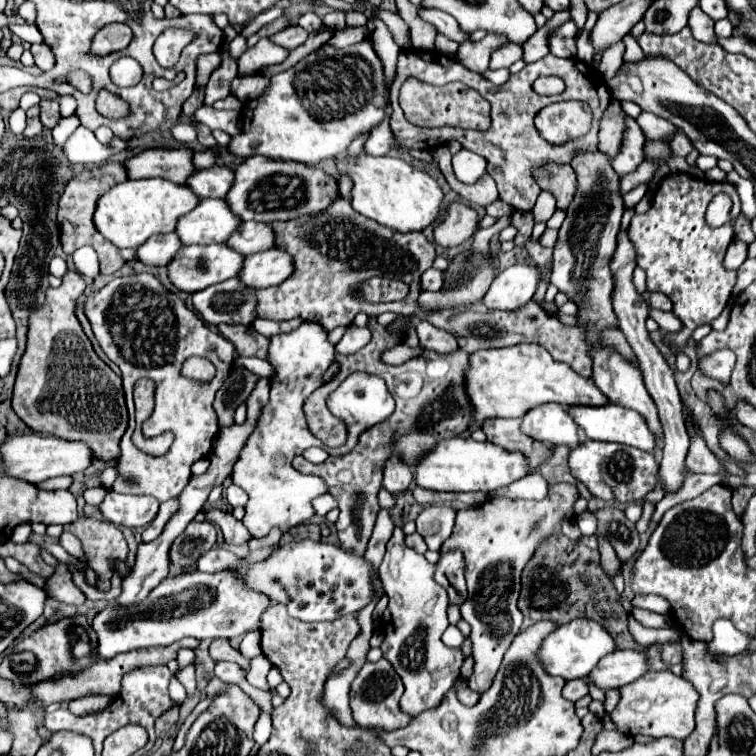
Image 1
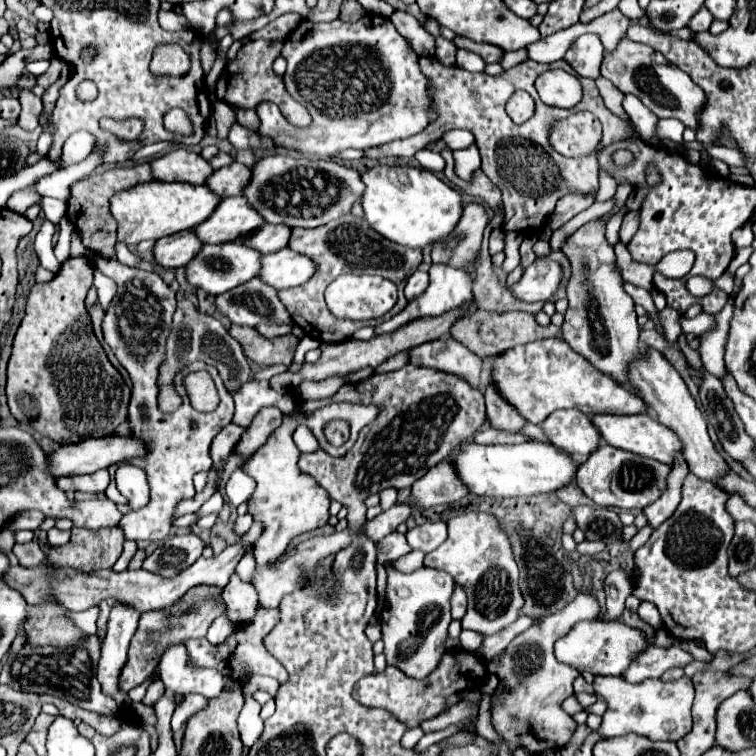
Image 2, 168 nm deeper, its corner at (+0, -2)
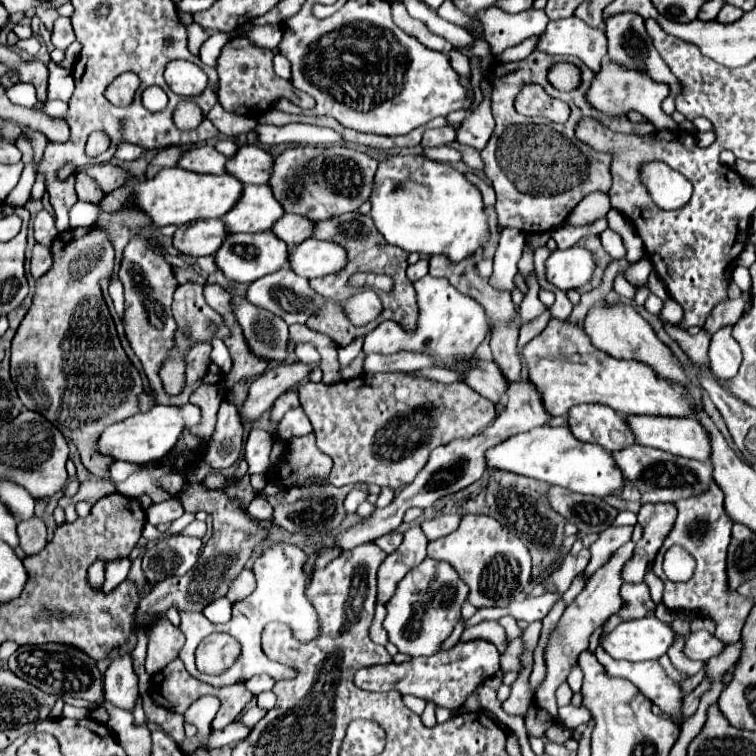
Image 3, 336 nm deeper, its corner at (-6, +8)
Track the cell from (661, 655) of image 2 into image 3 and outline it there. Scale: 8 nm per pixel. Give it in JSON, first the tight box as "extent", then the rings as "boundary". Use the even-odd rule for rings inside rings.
{"extent":[685,630,727,662],"boundary":[[[707,630],[693,632],[685,642],[685,654],[693,660],[707,662],[711,656],[717,656],[727,644],[723,640],[717,640],[717,636],[709,634]]]}

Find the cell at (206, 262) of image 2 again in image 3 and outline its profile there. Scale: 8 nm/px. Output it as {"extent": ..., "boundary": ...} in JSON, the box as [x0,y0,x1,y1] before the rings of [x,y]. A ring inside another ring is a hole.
{"extent":[215,230,289,284],"boundary":[[[271,230],[257,234],[229,234],[219,252],[215,254],[215,262],[229,280],[251,284],[253,280],[267,276],[269,272],[277,272],[285,264],[289,264],[289,248]]]}

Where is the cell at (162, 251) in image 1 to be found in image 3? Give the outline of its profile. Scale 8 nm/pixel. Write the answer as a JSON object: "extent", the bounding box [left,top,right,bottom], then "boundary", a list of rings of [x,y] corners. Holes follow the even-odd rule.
{"extent":[173,220,227,258],"boundary":[[[197,220],[193,224],[179,226],[173,236],[173,244],[181,254],[199,258],[215,254],[225,236],[227,232],[223,220]]]}

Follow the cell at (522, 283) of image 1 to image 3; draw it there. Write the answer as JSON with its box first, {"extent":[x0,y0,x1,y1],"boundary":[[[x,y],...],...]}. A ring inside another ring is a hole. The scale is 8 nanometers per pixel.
{"extent":[547,246,597,290],"boundary":[[[579,246],[569,250],[555,250],[547,260],[547,280],[561,290],[581,288],[591,282],[597,268],[595,256]]]}

